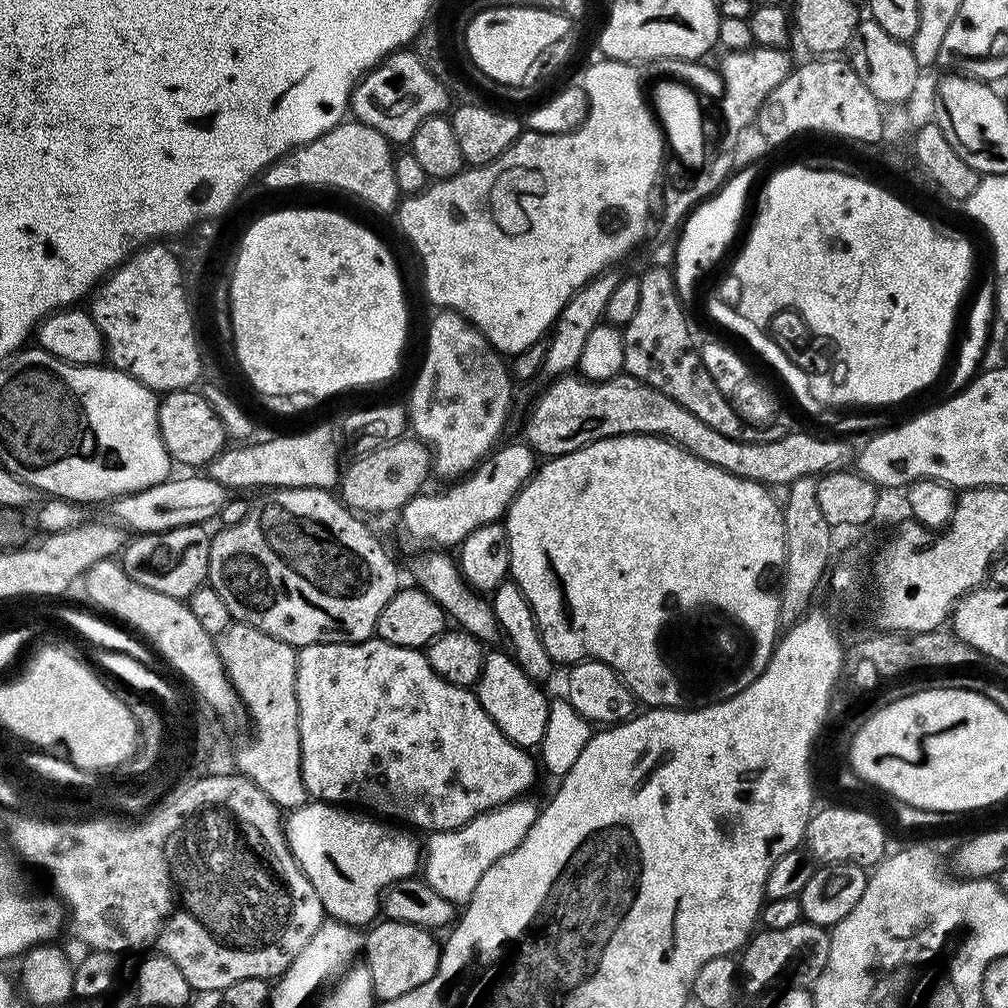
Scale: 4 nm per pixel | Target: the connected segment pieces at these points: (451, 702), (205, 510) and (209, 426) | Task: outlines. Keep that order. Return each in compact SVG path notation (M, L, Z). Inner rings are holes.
M379 638L363 640L357 644L311 644L299 649L296 654L296 694L298 700L298 734L300 735L300 750L302 752L302 782L313 801L325 801L331 805L339 806L355 806L360 810L366 810L362 808L369 808L367 810L369 813L379 814L381 817L393 816L396 820L405 820L406 823L413 824L416 828L425 828L425 833L431 834L433 832L445 832L446 830L461 828L462 825L473 820L478 814L489 812L491 808L497 808L503 804L509 804L511 800L521 799L527 793L524 791L536 780L536 766L538 768L538 764L536 760L535 762L532 761L533 753L529 749L519 748L517 744L512 744L510 738L506 738L506 734L502 734L502 730L498 730L498 726L494 726L494 718L490 718L490 714L486 714L486 710L482 710L480 699L476 696L475 691L454 686L450 682L446 682L438 674L434 674L427 655L421 649L394 646L390 642Z
M206 474L188 475L192 476L169 478L146 490L117 497L110 506L114 514L113 519L125 529L141 535L168 532L184 525L206 524L210 519L217 519L222 507L232 499L231 489L214 482Z
M181 390L167 393L159 401L156 410L156 425L169 457L180 464L189 464L196 470L206 466L226 447L226 435L223 423L212 408L210 402L199 391Z

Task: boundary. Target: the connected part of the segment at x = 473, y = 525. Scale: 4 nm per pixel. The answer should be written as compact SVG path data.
M501 443L463 479L453 483L456 484L453 488L448 488L445 492L436 492L433 496L419 494L413 497L398 513L405 534L416 544L432 544L428 546L436 550L452 550L470 533L478 530L478 526L503 521L514 498L528 484L538 467L536 453L527 443L519 443Z

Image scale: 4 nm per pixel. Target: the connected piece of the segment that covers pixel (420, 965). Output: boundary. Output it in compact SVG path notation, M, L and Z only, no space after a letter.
M385 918L367 929L362 940L362 955L370 974L372 994L377 1001L402 998L402 994L410 994L410 990L418 990L418 986L430 982L438 970L442 951L441 941L432 936L435 935L427 928Z

